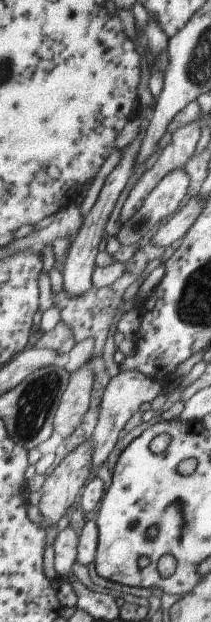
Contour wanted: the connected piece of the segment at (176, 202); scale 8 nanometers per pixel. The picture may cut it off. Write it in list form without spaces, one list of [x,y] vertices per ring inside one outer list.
[[[185,166],[167,173],[159,181],[159,185],[145,197],[141,209],[137,209],[127,223],[122,223],[116,235],[121,247],[138,243],[150,235],[151,229],[159,225],[161,220],[175,213],[187,195],[188,186],[189,174]]]

